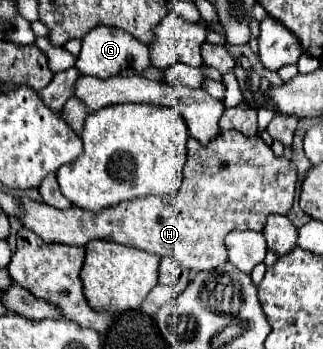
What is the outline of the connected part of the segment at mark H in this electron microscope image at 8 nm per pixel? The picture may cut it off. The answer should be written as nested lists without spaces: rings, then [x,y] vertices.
[[[238,130],[220,132],[210,144],[202,146],[198,140],[188,140],[188,160],[184,166],[184,180],[176,194],[170,196],[144,196],[106,208],[106,212],[82,212],[72,206],[68,210],[56,210],[48,204],[34,202],[30,198],[20,198],[20,222],[24,228],[30,228],[44,242],[68,244],[68,246],[86,246],[92,240],[108,240],[122,246],[138,248],[156,256],[174,256],[190,274],[204,272],[208,268],[218,268],[228,262],[224,236],[234,230],[256,230],[260,232],[270,214],[288,214],[294,202],[298,172],[290,160],[284,156],[274,156],[272,148],[260,136],[244,136]]]

